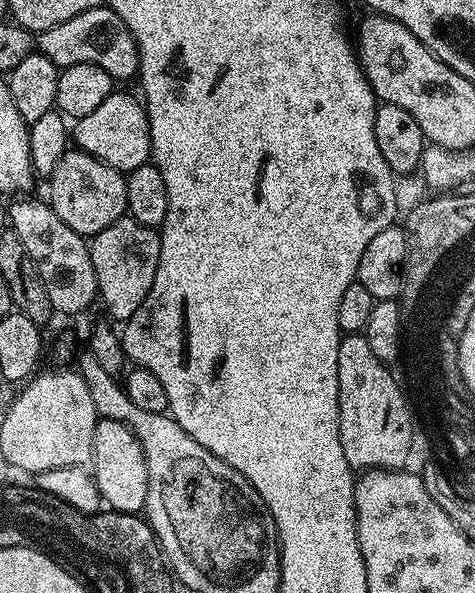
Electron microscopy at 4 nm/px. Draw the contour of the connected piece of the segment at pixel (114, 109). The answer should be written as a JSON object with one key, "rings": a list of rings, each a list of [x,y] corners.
{"rings":[[[119,89],[112,90],[111,95],[105,97],[105,101],[101,101],[101,105],[97,105],[97,109],[93,109],[93,113],[74,120],[74,146],[78,148],[78,150],[89,153],[97,161],[101,161],[105,165],[109,165],[113,169],[124,173],[137,169],[143,163],[148,162],[148,160],[151,159],[151,134],[149,133],[147,109],[136,96],[135,99],[133,96],[126,95],[125,92],[119,91]]]}

